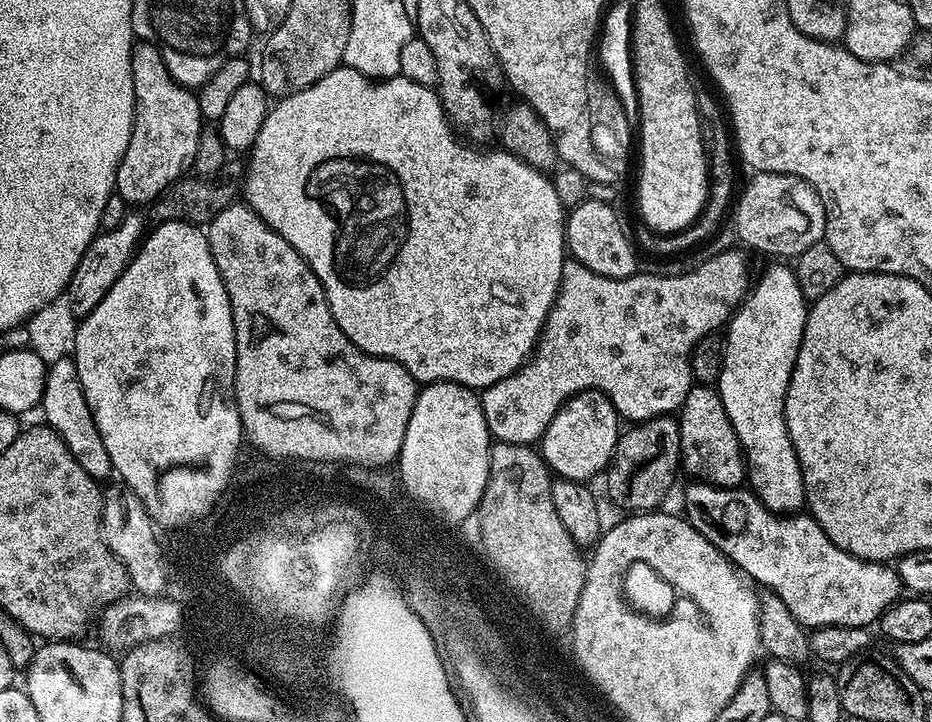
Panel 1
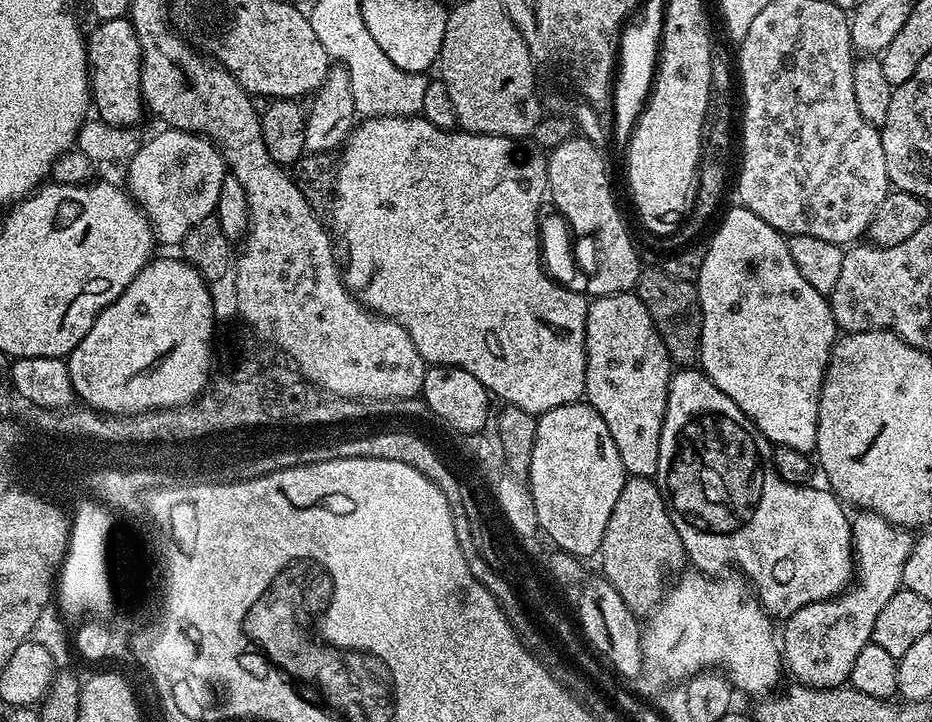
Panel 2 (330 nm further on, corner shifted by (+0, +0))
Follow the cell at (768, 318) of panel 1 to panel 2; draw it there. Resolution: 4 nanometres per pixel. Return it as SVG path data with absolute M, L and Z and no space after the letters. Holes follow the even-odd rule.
M733 206L724 216L720 225L715 225L716 233L712 241L707 241L706 258L702 262L702 270L695 281L696 292L700 295L700 309L702 310L702 334L700 335L700 355L698 357L699 367L705 376L708 376L722 394L729 396L736 405L745 412L758 426L758 430L772 443L773 446L790 446L799 452L811 453L816 446L816 435L818 434L818 402L820 391L824 385L824 375L828 369L828 360L832 357L832 348L838 339L838 329L834 322L832 305L829 297L823 292L814 290L802 274L798 274L798 266L794 266L794 258L790 258L787 239L774 226L762 222L758 214L750 210Z

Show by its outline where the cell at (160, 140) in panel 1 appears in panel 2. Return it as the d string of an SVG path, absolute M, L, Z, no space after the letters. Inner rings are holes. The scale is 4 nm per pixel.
M128 18L102 20L95 26L97 28L86 36L91 107L95 115L110 126L131 128L139 125L140 115L145 115L146 105L142 94L142 54L138 34Z

